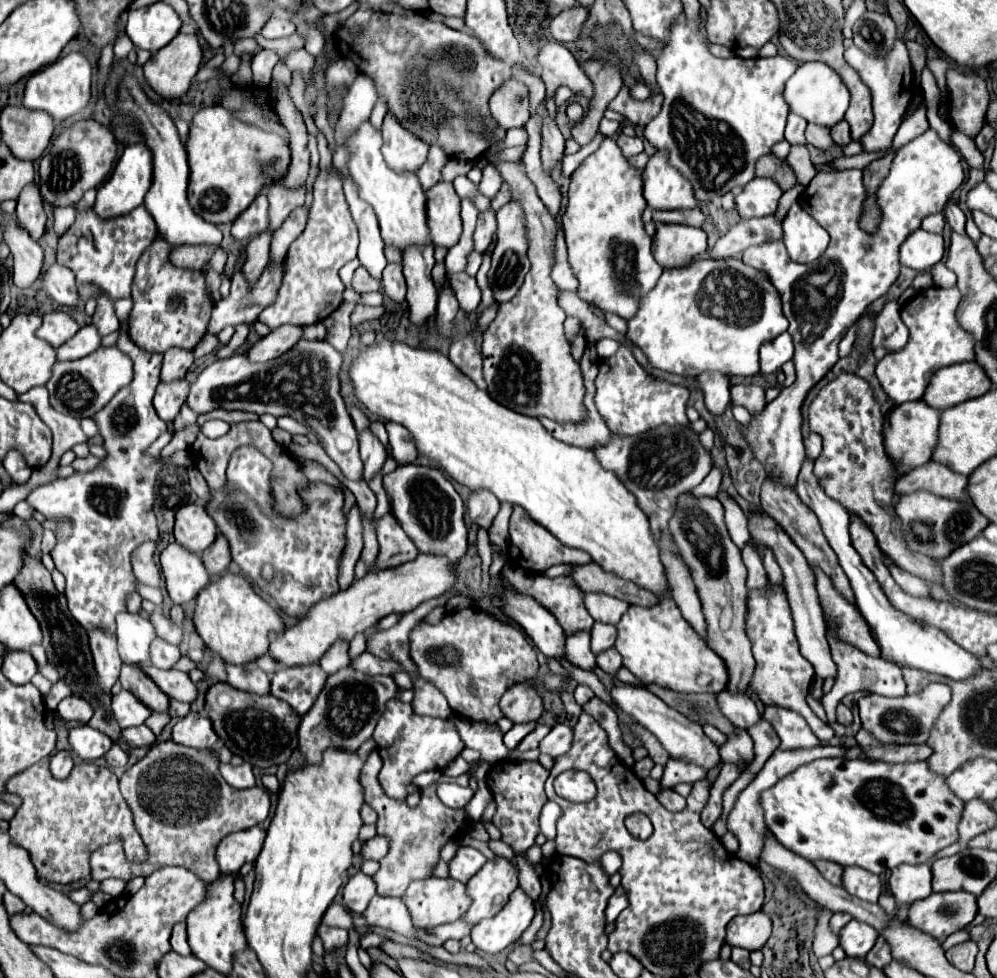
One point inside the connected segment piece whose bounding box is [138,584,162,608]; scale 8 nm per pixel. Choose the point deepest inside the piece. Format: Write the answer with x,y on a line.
155,594

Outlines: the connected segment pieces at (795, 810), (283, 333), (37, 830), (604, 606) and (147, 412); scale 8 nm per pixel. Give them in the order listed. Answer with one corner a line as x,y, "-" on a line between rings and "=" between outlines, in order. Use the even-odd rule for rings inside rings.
824,758
804,764
764,790
760,802
766,828
792,852
810,862
830,860
840,866
860,866
874,874
902,862
930,862
938,850
956,842
956,826
964,808
964,802
946,788
944,778
928,772
926,762
888,764
860,758
=
280,326
276,330
272,330
268,336
264,336
262,340
258,340
250,350
248,350
248,360
250,362
268,362
274,360
278,356
282,356
284,352
288,352
290,346
294,346
302,336
302,328
294,328
294,326
=
40,760
38,764
34,764
34,768
20,772
18,776
10,778
6,782
6,790
14,792
22,798
22,806
18,808
16,816
10,820
10,834
14,836
14,840
18,840
18,844
22,844
22,848
26,848
30,852
32,864
38,872
38,878
46,880
46,882
56,882
56,884
72,884
80,878
88,878
90,876
90,854
94,852
94,848
122,838
122,842
126,844
128,834
138,834
134,832
134,822
132,822
132,812
126,804
126,800
122,798
120,790
118,790
118,778
116,774
108,768
108,766
96,766
96,764
76,764
72,774
66,780
52,780
50,770
48,770
48,760
=
586,592
584,604
586,604
586,610
590,612
590,616
596,622
604,622
604,624
616,624
630,606
624,600
618,600
604,592
=
128,324
120,326
122,334
120,334
116,346
122,346
122,352
128,352
128,356
132,358
134,380
126,388
122,388
122,392
118,392
114,396
114,400
110,400
110,404
106,404
106,408
102,408
94,416
98,432
104,440
106,458
92,472
72,474
70,478
64,478
64,480
46,482
42,486
36,486
26,498
26,502
32,508
36,508
48,520
58,524
58,530
56,530
58,542
50,554
52,554
56,568
66,578
64,594
66,594
72,616
86,630
104,630
110,634
116,634
116,614
126,612
126,598
136,592
136,576
132,572
132,562
130,562
132,552
140,544
150,542
150,540
156,542
160,538
160,530
158,530
158,522
156,522
152,504
154,504
154,484
156,484
158,472
162,470
162,458
146,456
146,450
156,442
156,438
162,432
168,430
168,426
162,420
158,420
154,406
152,406
152,398
154,398
156,386
160,382
158,368
162,364
162,356
150,356
148,352
142,352
138,346
134,346
132,340
128,338
126,328
128,328

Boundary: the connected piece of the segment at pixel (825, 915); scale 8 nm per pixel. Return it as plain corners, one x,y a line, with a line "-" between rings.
820,908
822,914
818,916
818,926
816,926
816,938
814,938
814,954
816,958
832,954
832,950
838,946
838,936
834,936
828,928
828,920
832,916
830,910

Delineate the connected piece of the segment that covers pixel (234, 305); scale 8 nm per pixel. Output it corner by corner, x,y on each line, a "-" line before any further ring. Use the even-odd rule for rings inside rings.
282,264
268,266
260,276
260,280
256,282
254,290
246,286
246,280
242,280
242,274
236,272
232,276
230,294
218,300
212,308
208,334
218,334
228,324
230,326
236,326
242,322
252,324
258,318
258,314
274,302
280,282
282,282

